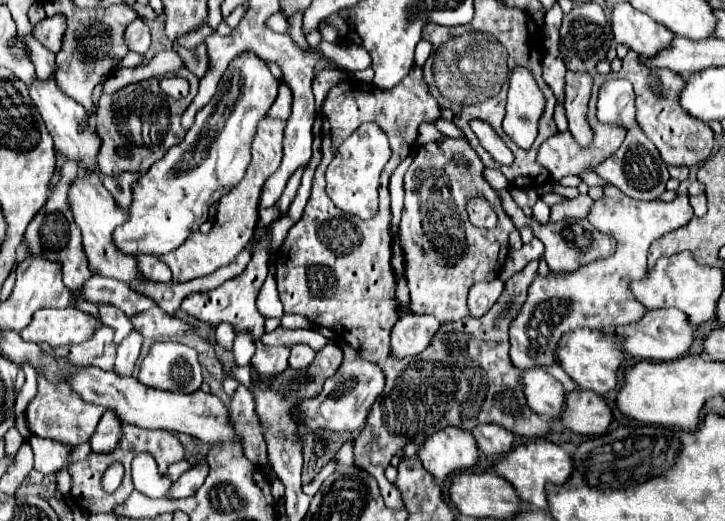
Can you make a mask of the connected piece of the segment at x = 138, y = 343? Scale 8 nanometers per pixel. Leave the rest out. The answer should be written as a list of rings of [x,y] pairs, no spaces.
[[[132,330],[132,334],[118,346],[118,358],[116,358],[116,374],[128,374],[132,376],[134,364],[140,356],[140,348],[142,348],[142,340],[140,334],[136,334],[136,330]]]

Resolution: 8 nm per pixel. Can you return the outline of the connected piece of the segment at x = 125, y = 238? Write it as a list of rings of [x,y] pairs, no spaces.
[[[244,52],[230,62],[214,98],[196,114],[196,122],[184,140],[132,184],[130,218],[112,234],[122,254],[168,254],[206,222],[208,208],[244,176],[256,126],[274,104],[278,86],[266,62],[256,54]]]

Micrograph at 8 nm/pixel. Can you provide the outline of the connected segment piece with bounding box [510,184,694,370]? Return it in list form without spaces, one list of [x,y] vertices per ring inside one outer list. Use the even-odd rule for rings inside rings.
[[[606,184],[604,196],[592,204],[587,219],[600,232],[610,233],[616,238],[616,252],[608,258],[584,264],[568,274],[548,272],[548,276],[534,278],[528,286],[528,296],[520,314],[510,324],[510,358],[514,366],[526,370],[538,364],[554,364],[556,342],[564,332],[574,328],[608,330],[612,326],[638,322],[646,308],[636,302],[634,294],[628,290],[628,284],[644,278],[648,270],[646,254],[650,244],[656,238],[688,224],[692,216],[694,212],[688,202],[688,194],[682,194],[672,202],[642,202],[628,198],[616,186]]]

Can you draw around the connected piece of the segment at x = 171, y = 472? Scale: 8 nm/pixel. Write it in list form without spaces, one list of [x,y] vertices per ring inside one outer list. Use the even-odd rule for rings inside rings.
[[[178,462],[178,464],[172,464],[170,468],[168,468],[168,472],[166,472],[166,476],[170,478],[170,480],[178,480],[186,470],[190,470],[192,468],[192,464],[190,462]]]

